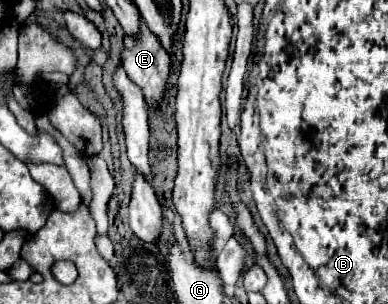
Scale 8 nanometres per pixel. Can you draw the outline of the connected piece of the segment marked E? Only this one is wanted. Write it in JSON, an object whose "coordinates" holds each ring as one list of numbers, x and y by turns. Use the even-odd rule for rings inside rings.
{"coordinates":[[144,21,140,23,138,33,122,49,122,67,128,77,142,87,146,103,154,107,164,95,170,73,170,55]]}

